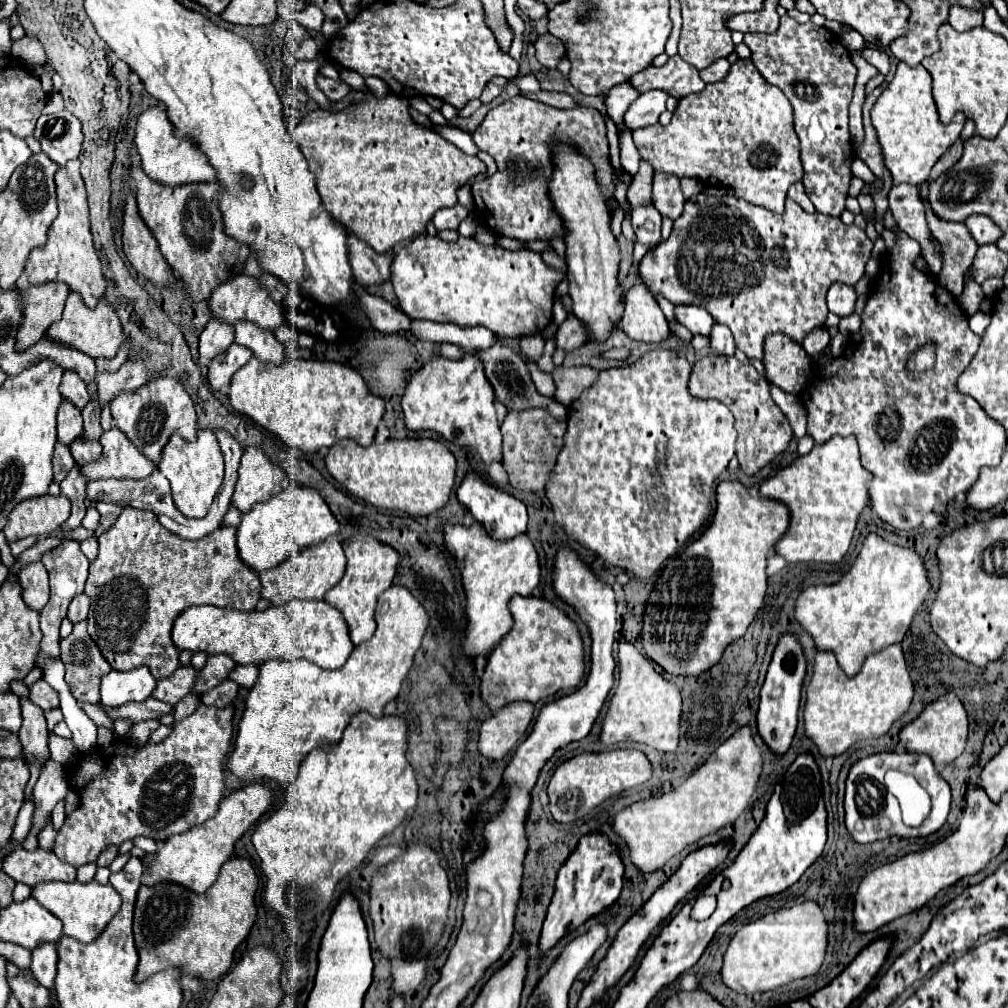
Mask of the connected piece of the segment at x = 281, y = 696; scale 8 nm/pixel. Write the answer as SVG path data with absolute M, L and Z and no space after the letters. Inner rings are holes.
M393 584L379 596L375 608L375 622L377 630L373 638L361 642L361 646L355 646L349 660L339 670L323 670L307 660L283 660L283 658L273 658L259 666L259 680L255 682L255 686L247 696L247 708L237 726L235 750L227 760L227 768L233 774L237 774L243 780L267 776L277 780L279 784L289 786L297 780L299 766L305 754L317 746L337 742L341 738L343 728L347 726L349 718L355 712L369 710L377 718L383 714L385 704L399 694L401 682L405 680L407 672L413 666L413 656L429 628L429 614L407 586Z

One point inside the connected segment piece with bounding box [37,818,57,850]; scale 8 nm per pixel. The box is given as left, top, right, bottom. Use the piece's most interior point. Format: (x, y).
(47, 837)

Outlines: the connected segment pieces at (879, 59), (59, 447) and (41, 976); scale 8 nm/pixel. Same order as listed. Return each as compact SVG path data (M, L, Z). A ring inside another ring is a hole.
M865 48L862 56L873 66L875 66L881 74L886 76L890 70L890 58L881 49Z
M57 442L55 452L53 452L53 472L55 472L55 482L57 484L67 476L67 472L71 470L73 464L75 464L75 460L73 460L73 456L69 452L69 446Z
M49 942L33 950L31 972L39 984L53 988L53 978L57 976L57 942Z

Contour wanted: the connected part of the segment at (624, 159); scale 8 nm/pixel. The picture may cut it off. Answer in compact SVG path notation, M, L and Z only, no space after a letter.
M623 124L623 130L619 132L619 150L621 150L621 166L625 168L625 172L629 174L637 174L639 170L639 162L641 162L641 156L637 154L637 148L631 140L631 134L633 130L629 126Z

